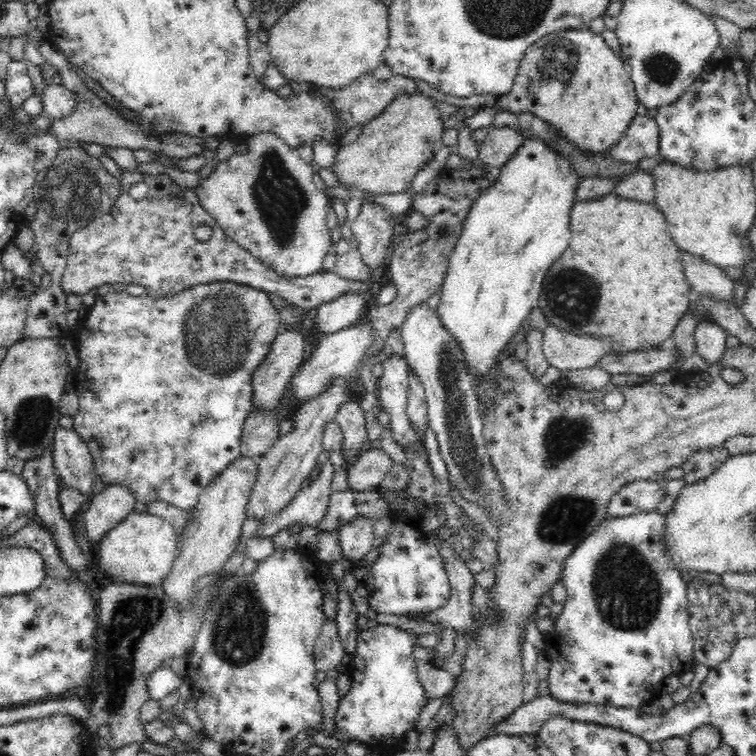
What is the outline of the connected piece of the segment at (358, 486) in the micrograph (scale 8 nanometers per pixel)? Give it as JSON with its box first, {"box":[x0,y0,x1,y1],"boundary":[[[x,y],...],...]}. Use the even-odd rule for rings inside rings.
{"box":[345,448,396,492],"boundary":[[[381,448],[363,451],[357,460],[345,470],[347,488],[360,492],[374,491],[380,486],[386,474],[394,468],[396,468],[394,461]]]}

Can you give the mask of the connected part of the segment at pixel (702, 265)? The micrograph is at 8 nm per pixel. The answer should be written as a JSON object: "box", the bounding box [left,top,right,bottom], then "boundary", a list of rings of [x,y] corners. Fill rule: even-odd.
{"box":[682,252,734,301],"boundary":[[[682,252],[682,263],[692,292],[714,297],[716,301],[734,298],[734,280],[720,267],[688,252]]]}

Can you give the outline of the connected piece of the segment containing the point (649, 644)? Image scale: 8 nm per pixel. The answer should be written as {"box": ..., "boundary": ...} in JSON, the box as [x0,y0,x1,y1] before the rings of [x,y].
{"box":[543,510,696,709],"boundary":[[[655,510],[636,512],[636,514],[630,514],[630,516],[608,516],[566,558],[564,570],[561,574],[561,580],[563,580],[567,590],[563,611],[555,618],[553,632],[545,634],[543,638],[545,641],[544,651],[551,662],[551,670],[547,679],[550,696],[567,704],[600,704],[601,706],[612,706],[614,708],[640,709],[644,704],[652,702],[659,696],[661,691],[664,690],[666,678],[679,676],[694,667],[696,663],[692,654],[694,652],[694,637],[692,637],[692,629],[688,621],[690,613],[688,612],[687,584],[680,577],[680,571],[674,567],[674,561],[670,559],[670,555],[666,553],[664,534],[666,534],[664,515],[658,514]]]}

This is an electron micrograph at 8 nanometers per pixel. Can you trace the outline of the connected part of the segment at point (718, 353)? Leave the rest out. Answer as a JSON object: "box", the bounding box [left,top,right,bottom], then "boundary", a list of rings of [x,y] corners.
{"box":[694,319,728,364],"boundary":[[[704,319],[696,326],[694,333],[695,348],[708,364],[716,364],[722,360],[726,352],[728,333],[720,325]]]}

